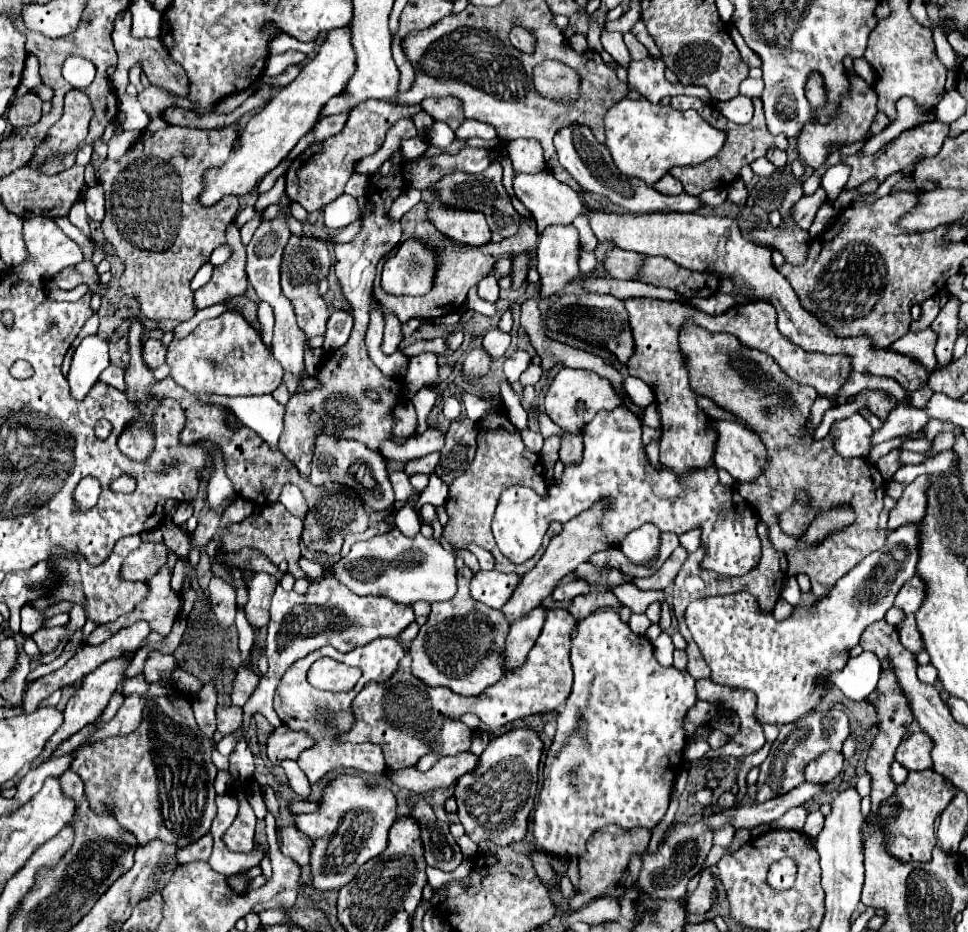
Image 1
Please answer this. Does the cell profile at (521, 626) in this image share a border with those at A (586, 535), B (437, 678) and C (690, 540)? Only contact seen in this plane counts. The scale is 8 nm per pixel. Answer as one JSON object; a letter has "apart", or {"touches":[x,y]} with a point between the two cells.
{"A":{"touches":[526,614]},"B":{"touches":[503,649]},"C":"apart"}

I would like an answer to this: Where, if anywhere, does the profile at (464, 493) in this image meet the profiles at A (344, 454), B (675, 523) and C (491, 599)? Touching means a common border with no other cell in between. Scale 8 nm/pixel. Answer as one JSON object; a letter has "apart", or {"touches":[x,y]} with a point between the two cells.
{"A":"apart","B":{"touches":[494,513]},"C":{"touches":[507,573]}}

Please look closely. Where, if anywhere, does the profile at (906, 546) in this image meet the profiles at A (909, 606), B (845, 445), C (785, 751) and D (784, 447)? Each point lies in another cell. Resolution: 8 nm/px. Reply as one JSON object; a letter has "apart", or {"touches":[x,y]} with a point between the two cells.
{"A":{"touches":[900,588]},"B":"apart","C":{"touches":[796,720]},"D":{"touches":[854,566]}}

